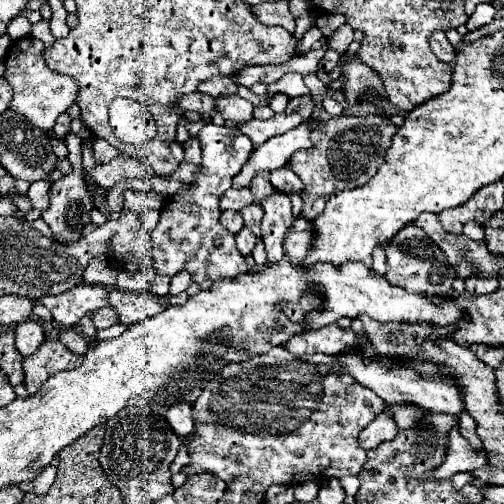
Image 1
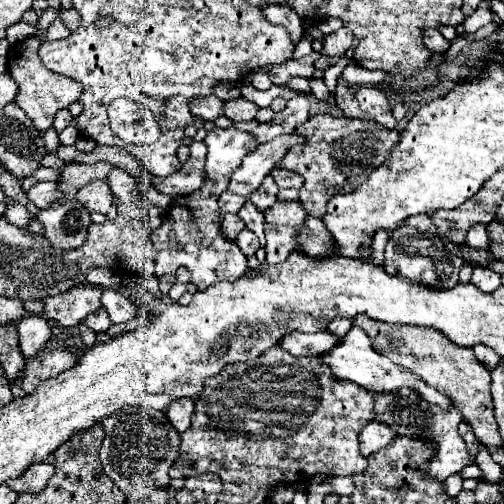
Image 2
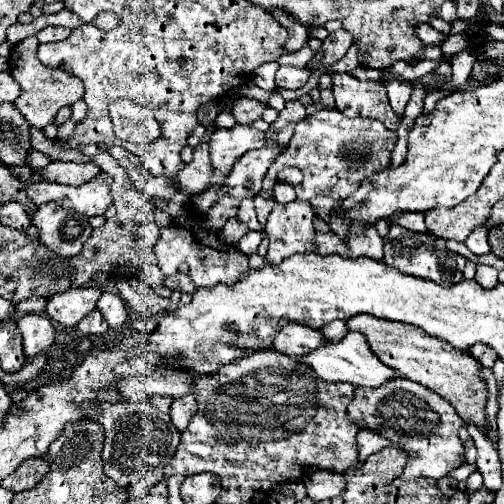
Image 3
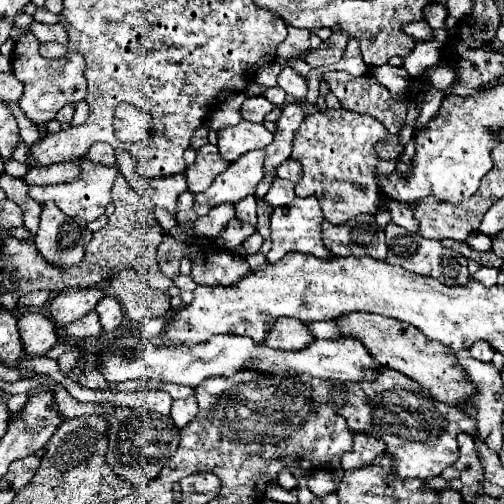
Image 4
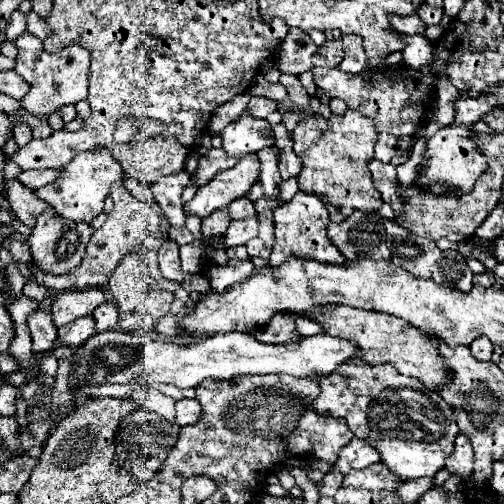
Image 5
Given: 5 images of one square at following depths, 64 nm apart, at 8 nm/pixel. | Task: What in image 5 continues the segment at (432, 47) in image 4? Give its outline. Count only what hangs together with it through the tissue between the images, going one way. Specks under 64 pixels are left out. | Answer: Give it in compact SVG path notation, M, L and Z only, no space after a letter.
M400 36L400 40L404 40L402 56L406 66L420 68L432 62L432 42L426 36Z

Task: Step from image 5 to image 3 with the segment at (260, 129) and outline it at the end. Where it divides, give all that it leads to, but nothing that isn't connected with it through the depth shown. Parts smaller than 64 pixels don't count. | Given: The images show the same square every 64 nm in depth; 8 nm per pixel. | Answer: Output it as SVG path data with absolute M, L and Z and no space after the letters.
M236 124L234 128L220 128L214 130L210 140L210 154L214 164L214 176L212 184L222 184L224 176L230 172L232 164L248 150L252 148L264 148L266 136L264 132L248 126L248 124Z

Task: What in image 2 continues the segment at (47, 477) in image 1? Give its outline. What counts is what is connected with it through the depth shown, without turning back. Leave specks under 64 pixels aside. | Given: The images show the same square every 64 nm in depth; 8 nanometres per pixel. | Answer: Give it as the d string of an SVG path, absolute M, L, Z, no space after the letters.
M48 462L32 464L28 466L28 472L24 472L24 476L18 476L16 480L8 480L8 486L16 492L40 492L52 474L54 474L52 464Z

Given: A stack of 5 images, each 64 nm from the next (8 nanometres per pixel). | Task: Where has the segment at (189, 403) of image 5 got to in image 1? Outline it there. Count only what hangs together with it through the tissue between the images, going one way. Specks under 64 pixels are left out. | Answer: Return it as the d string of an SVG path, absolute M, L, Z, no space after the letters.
M180 402L180 404L170 406L168 412L166 412L166 420L168 420L168 424L172 426L172 430L174 430L180 438L188 436L188 434L194 430L194 422L192 422L192 414L190 414L190 410L192 410L192 404L188 404L188 402Z

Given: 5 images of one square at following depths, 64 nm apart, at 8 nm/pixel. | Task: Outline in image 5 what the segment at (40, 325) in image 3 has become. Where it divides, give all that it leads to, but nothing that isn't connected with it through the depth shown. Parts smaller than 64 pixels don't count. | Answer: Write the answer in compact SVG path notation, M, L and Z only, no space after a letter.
M42 310L34 312L28 320L28 326L34 342L34 352L46 352L48 348L52 348L56 340L56 326L52 322L50 312L42 312Z

